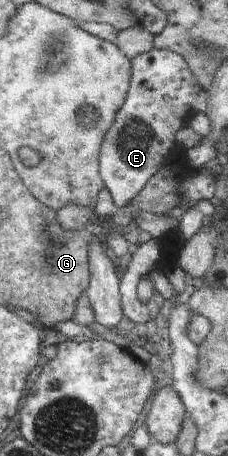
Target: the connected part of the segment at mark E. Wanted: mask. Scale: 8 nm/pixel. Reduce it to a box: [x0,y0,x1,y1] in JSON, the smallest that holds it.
[98,47,210,210]

